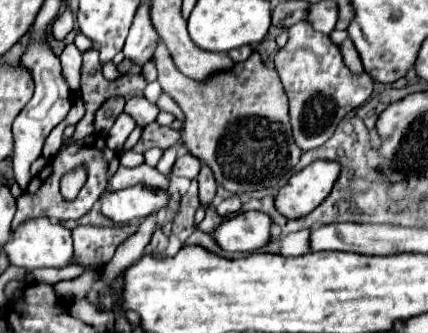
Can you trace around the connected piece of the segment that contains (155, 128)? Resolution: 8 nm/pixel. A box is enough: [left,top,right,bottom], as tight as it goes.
[133,123,181,153]

